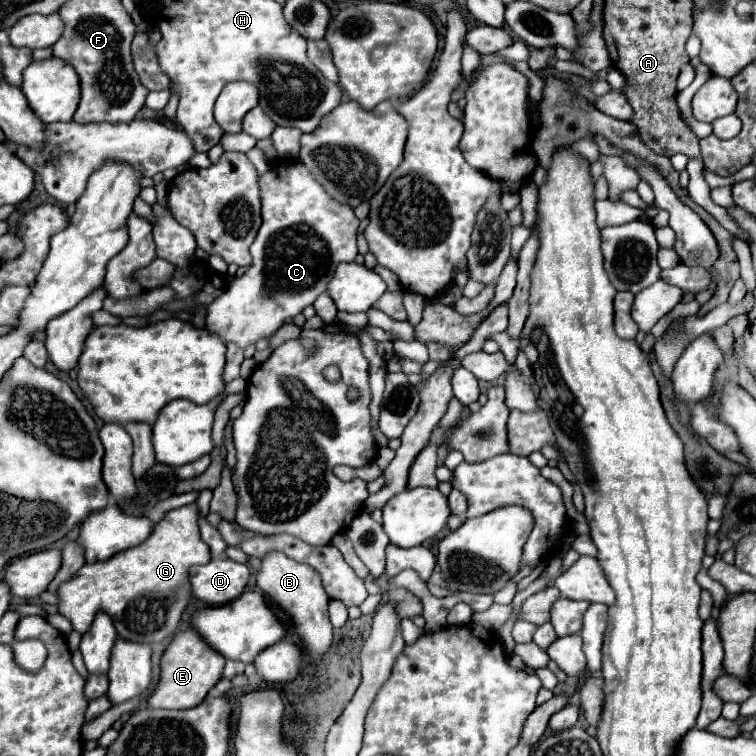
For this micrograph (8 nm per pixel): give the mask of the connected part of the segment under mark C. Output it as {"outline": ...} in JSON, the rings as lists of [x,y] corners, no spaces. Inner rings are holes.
{"outline":[[[278,162],[270,172],[272,180],[266,182],[260,176],[262,192],[262,226],[256,240],[250,246],[252,264],[250,268],[232,280],[228,290],[214,304],[208,306],[206,330],[220,336],[226,344],[236,344],[242,350],[258,340],[268,340],[286,320],[292,320],[306,306],[326,292],[326,286],[340,262],[352,262],[358,256],[356,248],[356,228],[360,220],[354,216],[350,206],[344,206],[330,198],[324,188],[312,178],[302,162]]]}

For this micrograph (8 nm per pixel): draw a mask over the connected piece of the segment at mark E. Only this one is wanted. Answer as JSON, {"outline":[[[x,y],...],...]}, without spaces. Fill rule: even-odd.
{"outline":[[[186,630],[174,636],[170,646],[166,648],[162,656],[162,676],[158,682],[158,688],[148,698],[150,708],[194,708],[198,706],[208,690],[222,678],[226,658],[220,656],[214,648],[202,640],[202,636],[196,630]]]}

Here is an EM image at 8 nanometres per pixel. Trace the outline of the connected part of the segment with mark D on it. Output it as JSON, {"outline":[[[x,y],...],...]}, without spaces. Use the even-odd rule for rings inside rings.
{"outline":[[[218,556],[208,564],[192,566],[188,580],[194,598],[208,606],[222,606],[236,600],[244,592],[248,576],[250,570],[246,564]]]}

